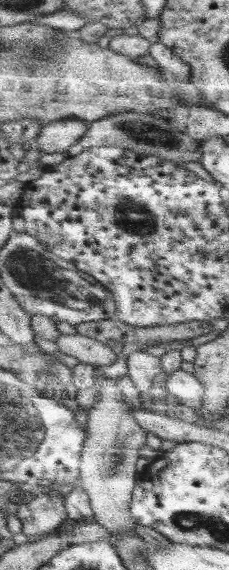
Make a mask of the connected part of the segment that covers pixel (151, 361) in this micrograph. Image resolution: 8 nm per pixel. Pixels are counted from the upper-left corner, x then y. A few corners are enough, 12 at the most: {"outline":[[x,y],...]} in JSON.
{"outline":[[144,350],[128,358],[130,377],[143,393],[164,371],[162,357]]}

